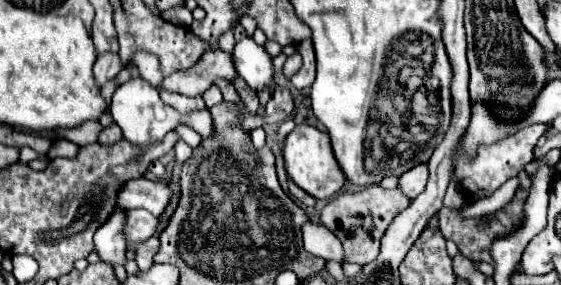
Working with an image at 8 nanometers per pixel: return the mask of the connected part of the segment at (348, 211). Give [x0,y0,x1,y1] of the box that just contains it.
[321,185,411,265]

